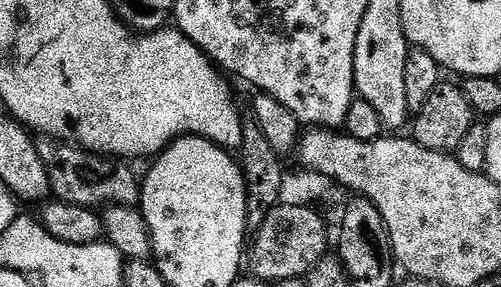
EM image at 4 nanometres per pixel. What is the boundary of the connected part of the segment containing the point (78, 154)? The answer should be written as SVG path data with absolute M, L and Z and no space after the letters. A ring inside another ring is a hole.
M42 137L37 140L38 152L48 169L49 190L54 190L59 200L63 203L72 203L75 207L88 207L98 209L101 203L105 205L121 205L124 207L137 208L140 203L140 191L134 187L114 187L114 171L124 167L123 160L114 157L98 157L95 152L87 151L81 146L70 141L63 141L57 137ZM78 163L94 163L94 183L82 172L82 167Z

